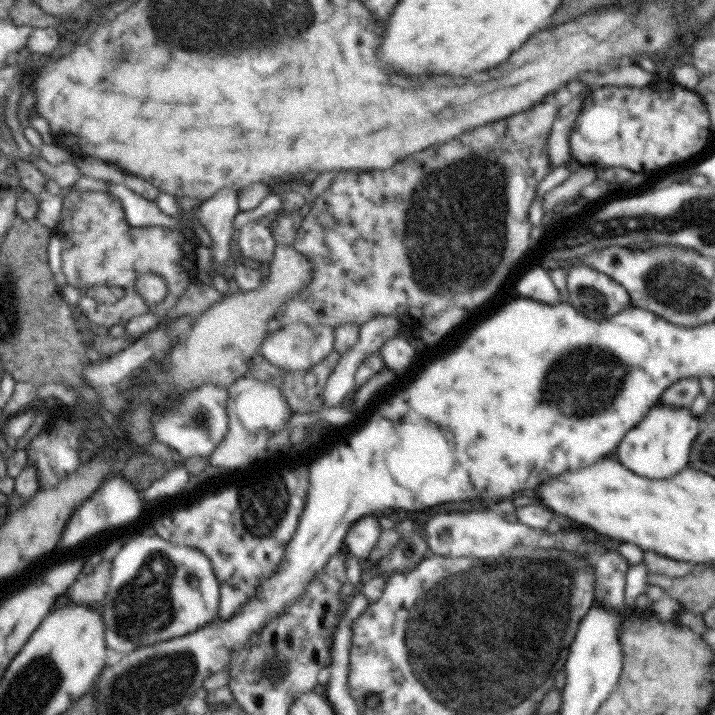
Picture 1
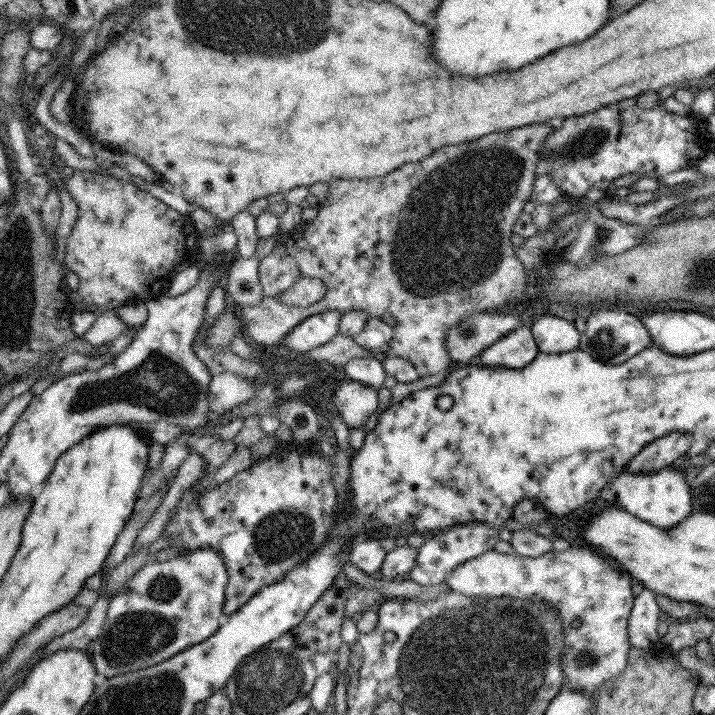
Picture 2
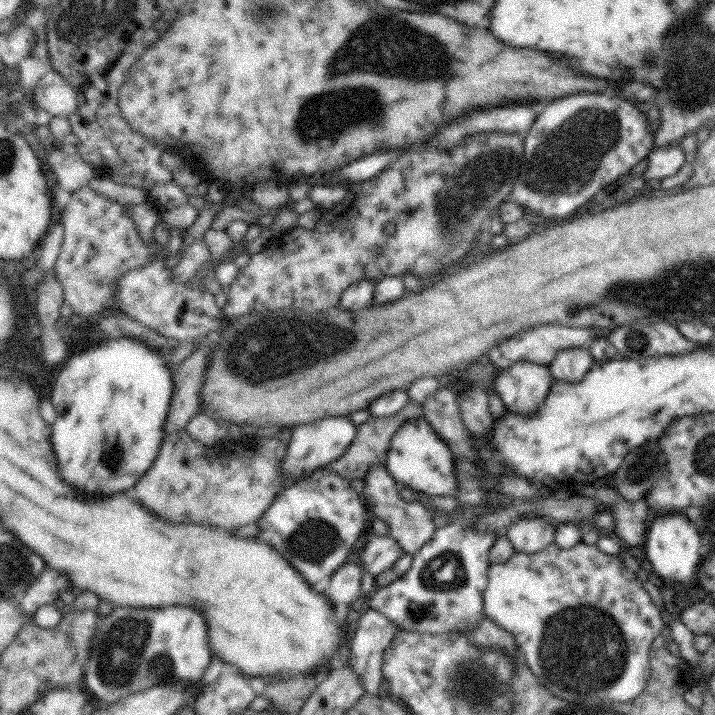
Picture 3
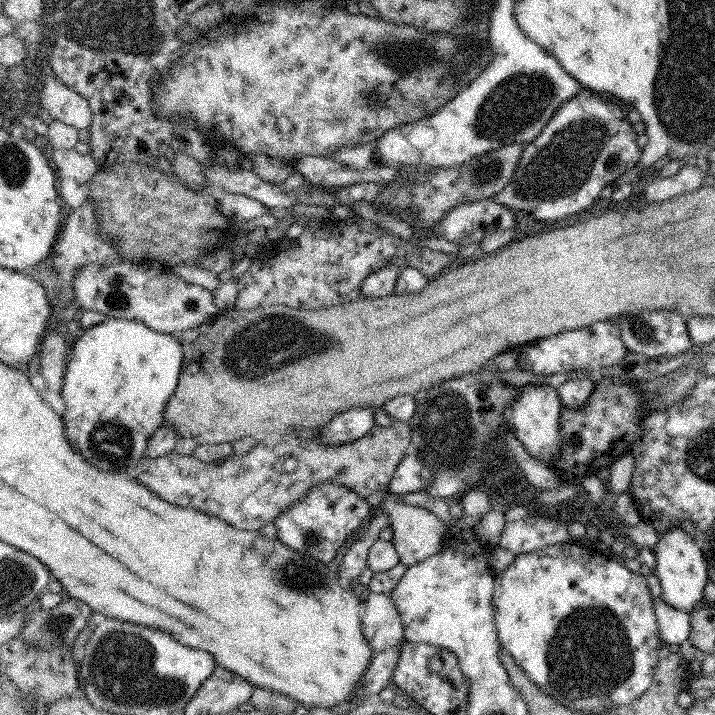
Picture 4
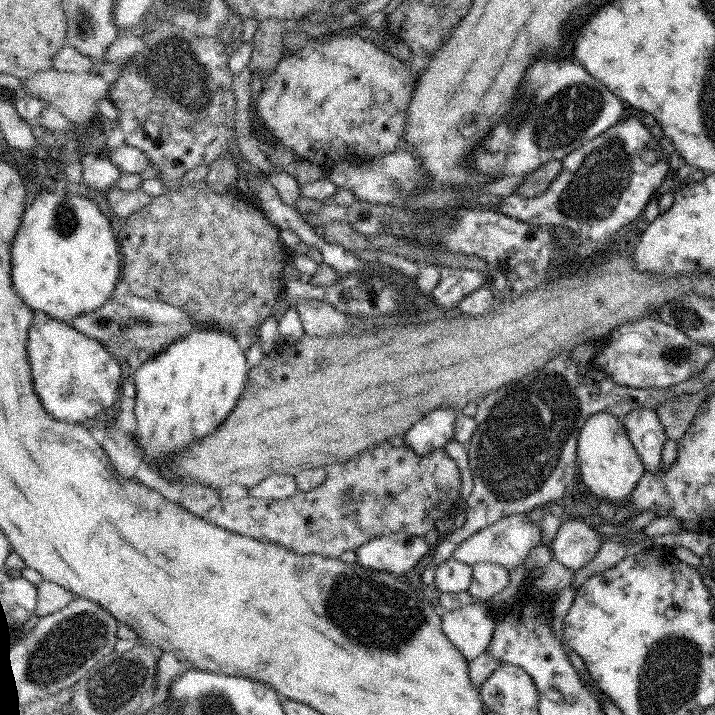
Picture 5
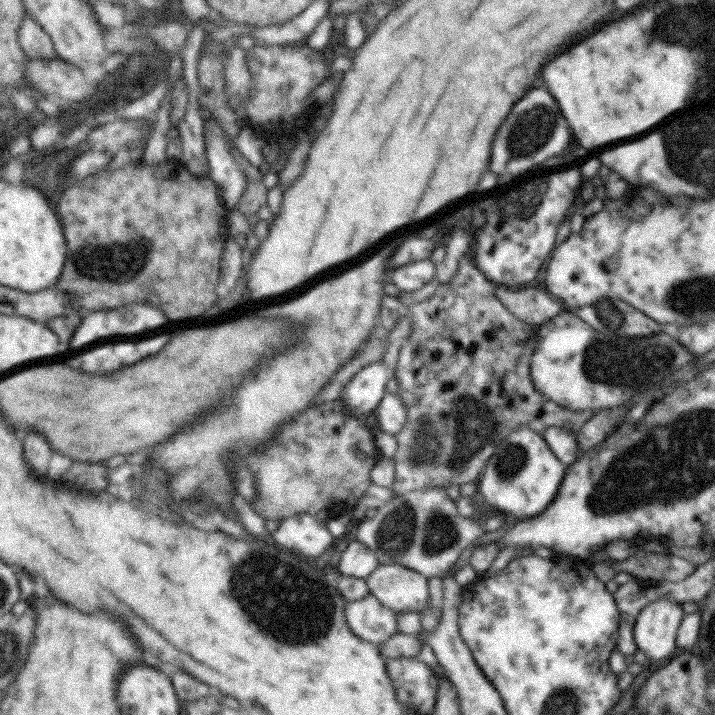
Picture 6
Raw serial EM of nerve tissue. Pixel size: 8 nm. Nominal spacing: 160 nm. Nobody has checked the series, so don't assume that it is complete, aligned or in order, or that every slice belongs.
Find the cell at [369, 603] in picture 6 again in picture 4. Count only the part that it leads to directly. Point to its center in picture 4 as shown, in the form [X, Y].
[384, 628]

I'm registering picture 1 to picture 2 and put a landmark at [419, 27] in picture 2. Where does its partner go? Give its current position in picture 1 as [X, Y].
[402, 18]

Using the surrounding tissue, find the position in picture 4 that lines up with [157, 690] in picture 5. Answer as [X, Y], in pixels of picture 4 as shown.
[79, 647]

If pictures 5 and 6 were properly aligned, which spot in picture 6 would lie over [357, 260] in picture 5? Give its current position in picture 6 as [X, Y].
[296, 265]

